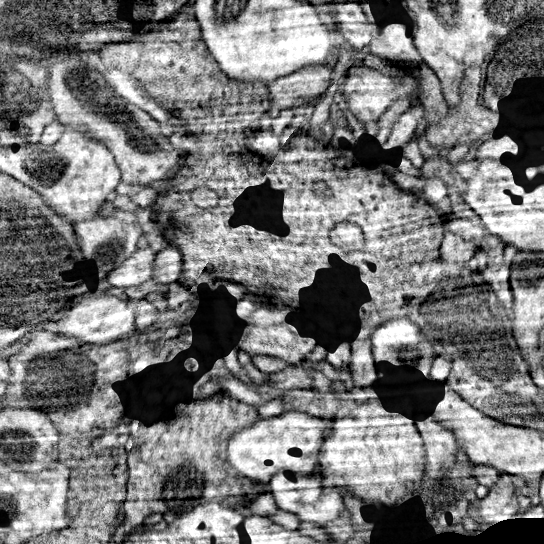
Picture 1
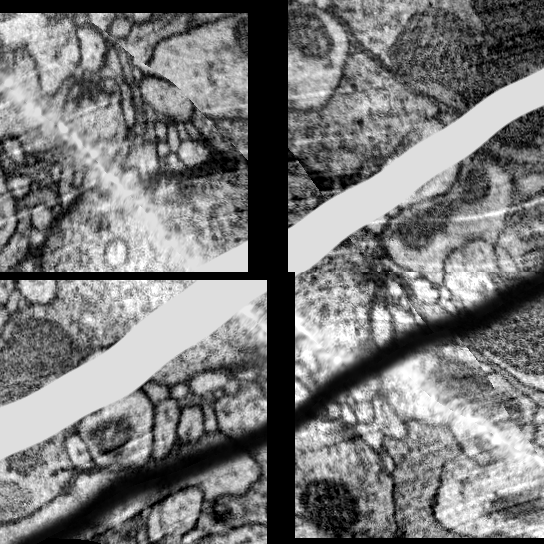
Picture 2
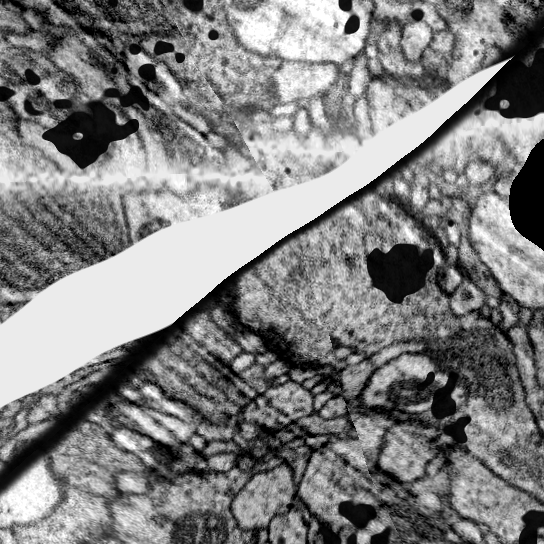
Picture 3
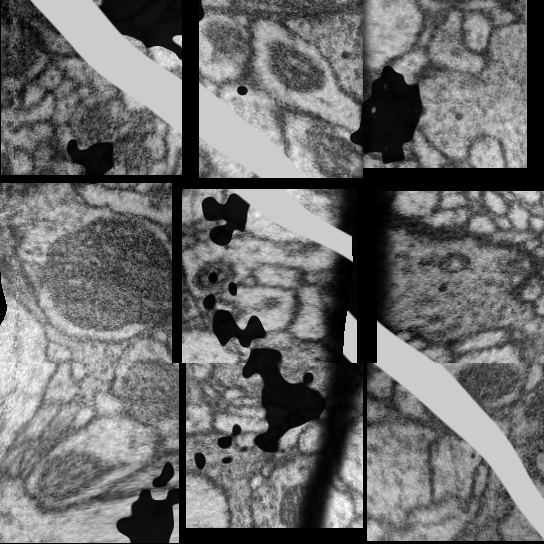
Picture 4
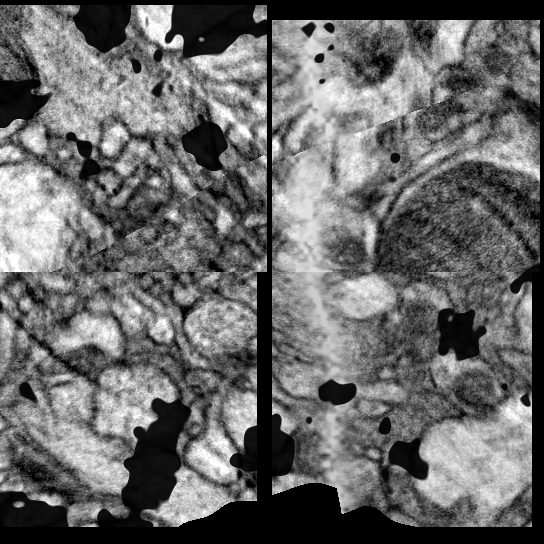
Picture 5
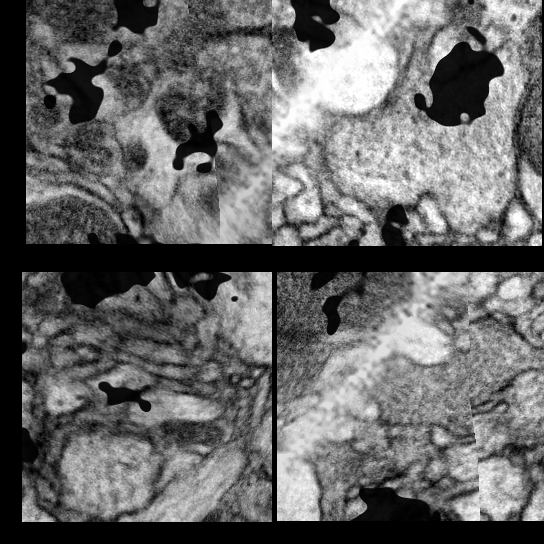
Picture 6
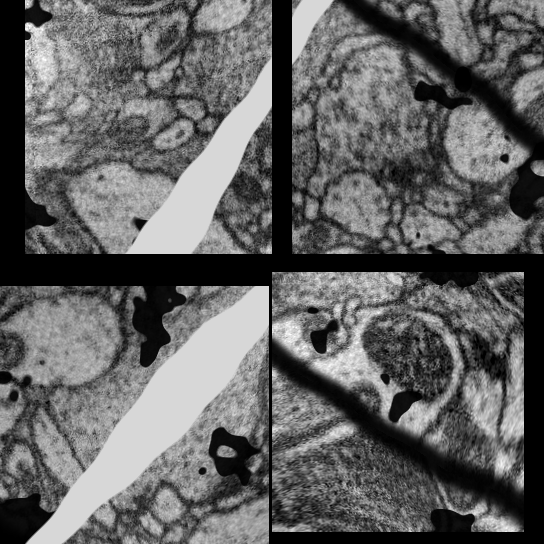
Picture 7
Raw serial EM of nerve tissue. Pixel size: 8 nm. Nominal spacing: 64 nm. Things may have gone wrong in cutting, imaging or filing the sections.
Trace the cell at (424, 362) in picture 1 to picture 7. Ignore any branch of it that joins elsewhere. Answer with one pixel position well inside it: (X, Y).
(541, 104)

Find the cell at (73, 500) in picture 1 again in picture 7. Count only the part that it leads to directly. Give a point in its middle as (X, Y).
(241, 190)

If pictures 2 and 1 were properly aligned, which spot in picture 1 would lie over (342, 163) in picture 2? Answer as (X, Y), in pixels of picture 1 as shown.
(213, 123)

